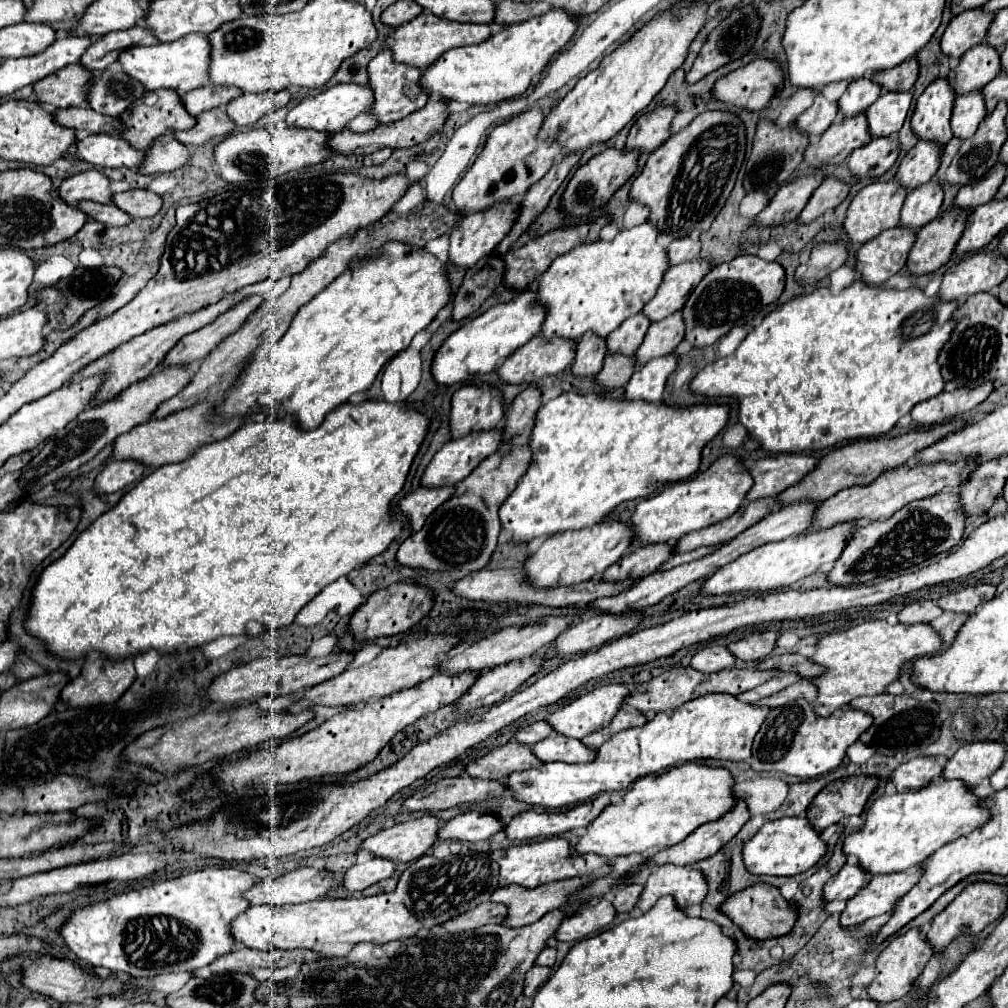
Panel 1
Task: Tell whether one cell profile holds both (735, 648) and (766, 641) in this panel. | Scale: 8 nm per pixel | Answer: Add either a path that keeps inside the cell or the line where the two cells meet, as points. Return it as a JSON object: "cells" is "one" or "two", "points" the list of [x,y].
{"cells":"one","points":[[752,655]]}

